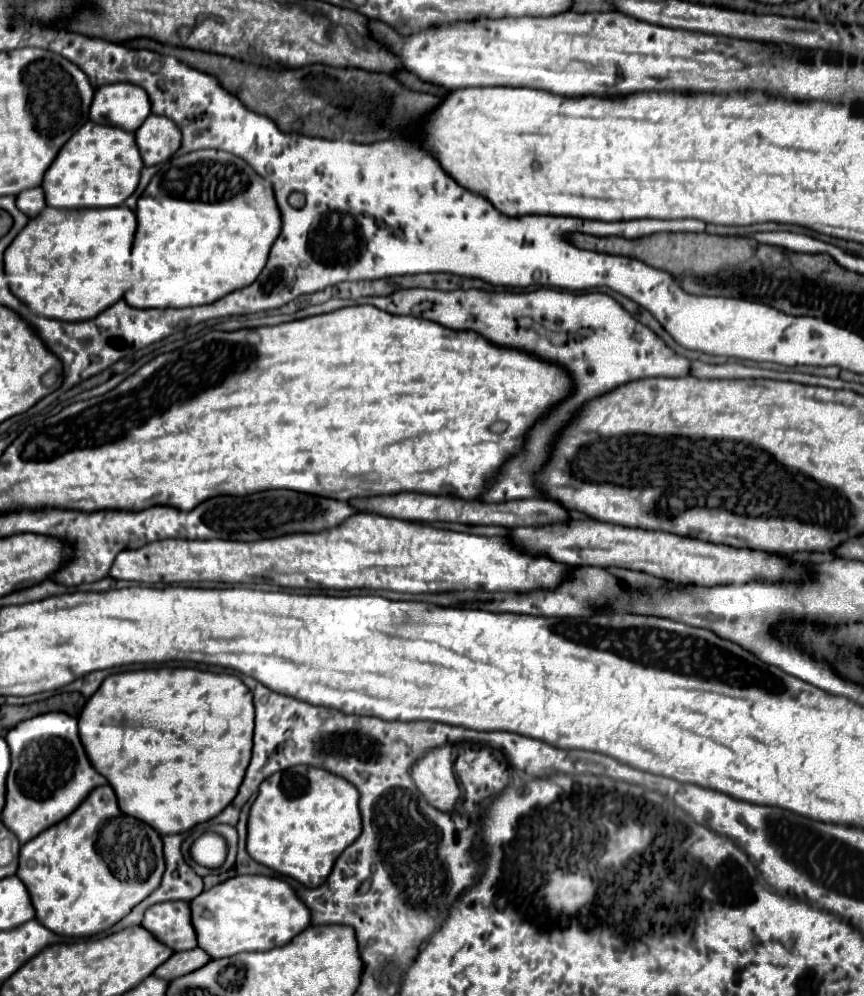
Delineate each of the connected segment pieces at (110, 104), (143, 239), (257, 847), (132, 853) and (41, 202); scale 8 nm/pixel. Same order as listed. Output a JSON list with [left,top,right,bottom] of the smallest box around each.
[[90,82,150,132],[124,148,282,308],[248,766,362,886],[16,784,164,936],[16,188,46,218]]

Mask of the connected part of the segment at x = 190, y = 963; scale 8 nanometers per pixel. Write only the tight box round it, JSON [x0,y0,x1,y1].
[154,948,212,980]

